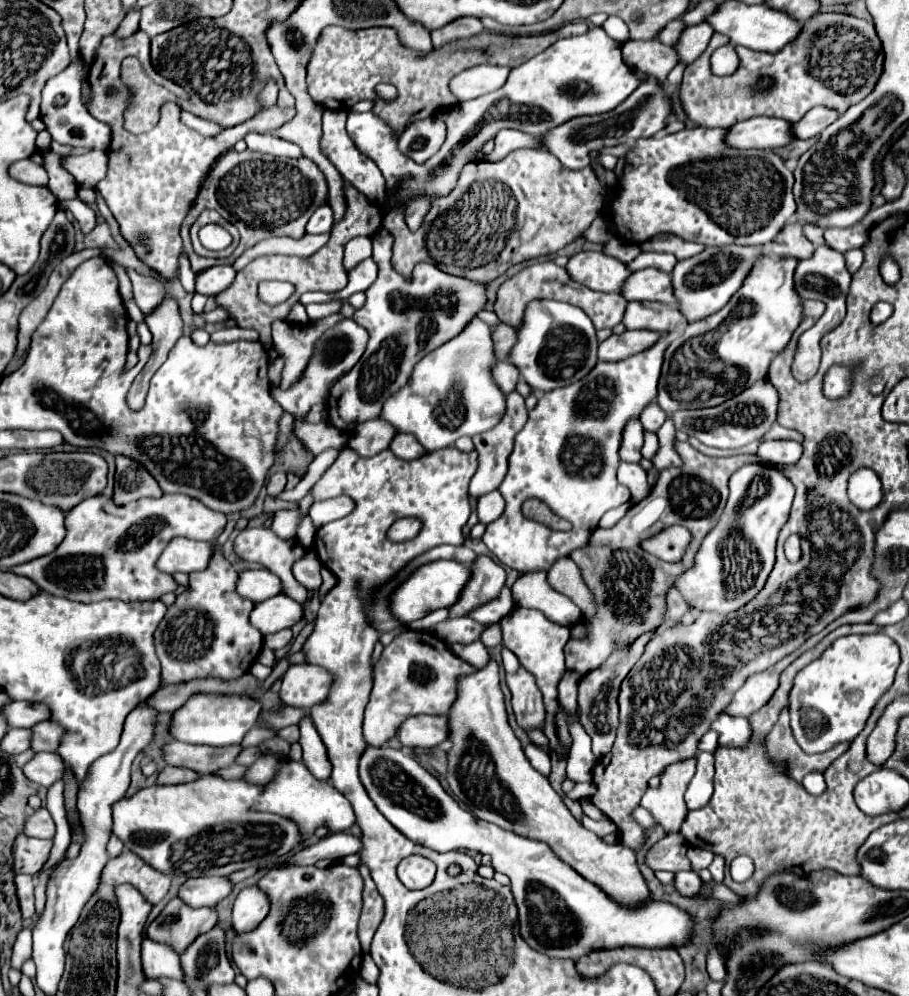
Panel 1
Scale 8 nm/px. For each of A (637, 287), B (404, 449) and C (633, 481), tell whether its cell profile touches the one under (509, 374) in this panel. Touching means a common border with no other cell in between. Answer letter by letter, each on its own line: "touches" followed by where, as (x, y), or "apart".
A: apart
B: apart
C: apart

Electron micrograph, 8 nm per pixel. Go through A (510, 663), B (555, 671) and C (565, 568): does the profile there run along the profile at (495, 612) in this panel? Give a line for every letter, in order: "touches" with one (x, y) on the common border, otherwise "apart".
A: apart
B: touches (506, 614)
C: apart

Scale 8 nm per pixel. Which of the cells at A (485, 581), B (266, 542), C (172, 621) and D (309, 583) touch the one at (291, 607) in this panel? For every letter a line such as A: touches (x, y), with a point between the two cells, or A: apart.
A: apart
B: touches (292, 599)
C: touches (251, 624)
D: apart

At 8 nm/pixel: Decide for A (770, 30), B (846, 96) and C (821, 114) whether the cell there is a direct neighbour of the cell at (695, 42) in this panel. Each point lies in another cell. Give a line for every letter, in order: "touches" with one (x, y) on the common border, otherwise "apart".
A: touches (709, 26)
B: touches (703, 50)
C: apart

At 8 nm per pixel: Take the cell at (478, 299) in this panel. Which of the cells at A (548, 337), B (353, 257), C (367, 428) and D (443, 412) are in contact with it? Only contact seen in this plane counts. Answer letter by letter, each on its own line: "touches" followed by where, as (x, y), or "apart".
A: apart
B: touches (372, 246)
C: touches (364, 421)
D: touches (420, 360)

